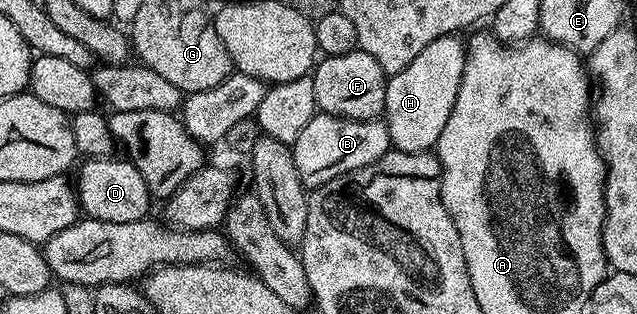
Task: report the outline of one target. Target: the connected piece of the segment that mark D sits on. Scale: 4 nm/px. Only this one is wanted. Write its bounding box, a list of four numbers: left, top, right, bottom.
[77,157,153,223]

